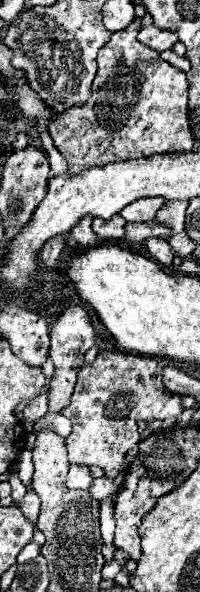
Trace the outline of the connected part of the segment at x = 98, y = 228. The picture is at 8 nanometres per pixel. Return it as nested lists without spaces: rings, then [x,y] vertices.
[[[115,214],[115,218],[111,220],[103,220],[103,218],[93,218],[93,232],[105,240],[119,240],[125,234],[125,218],[121,214]]]

